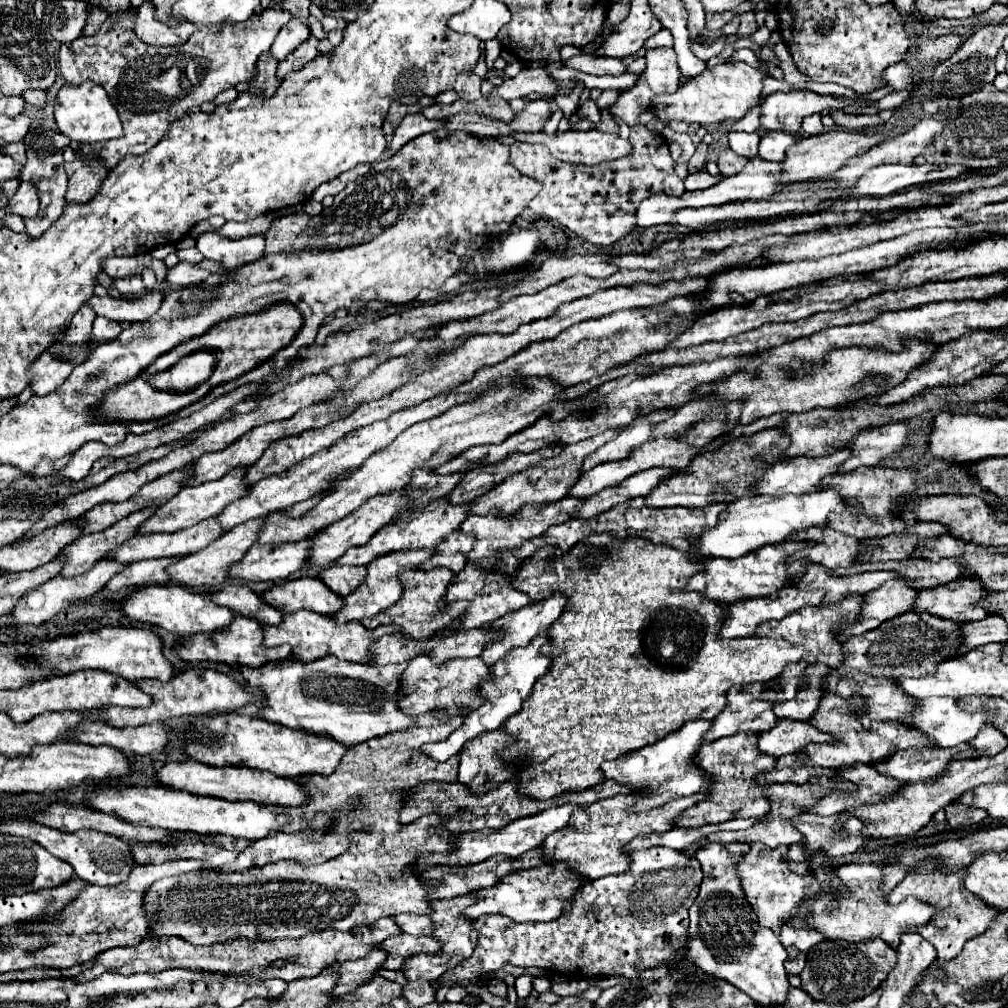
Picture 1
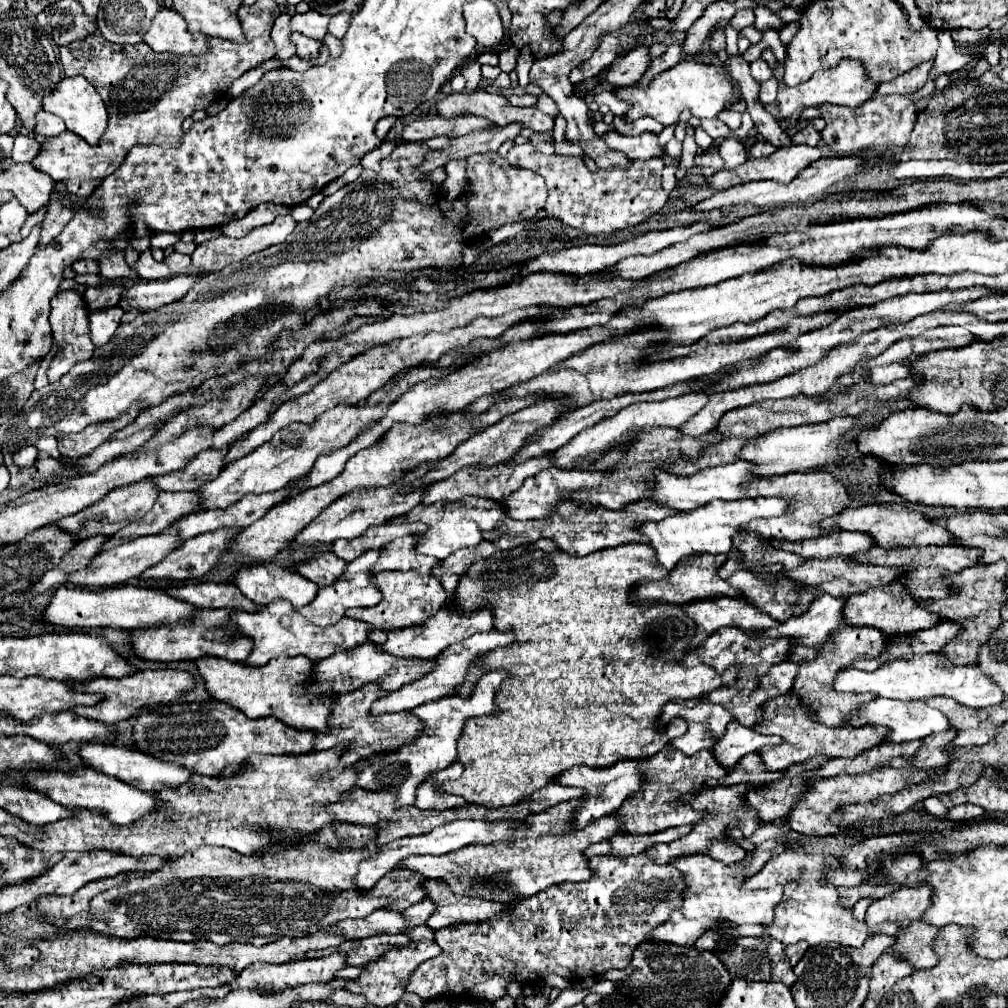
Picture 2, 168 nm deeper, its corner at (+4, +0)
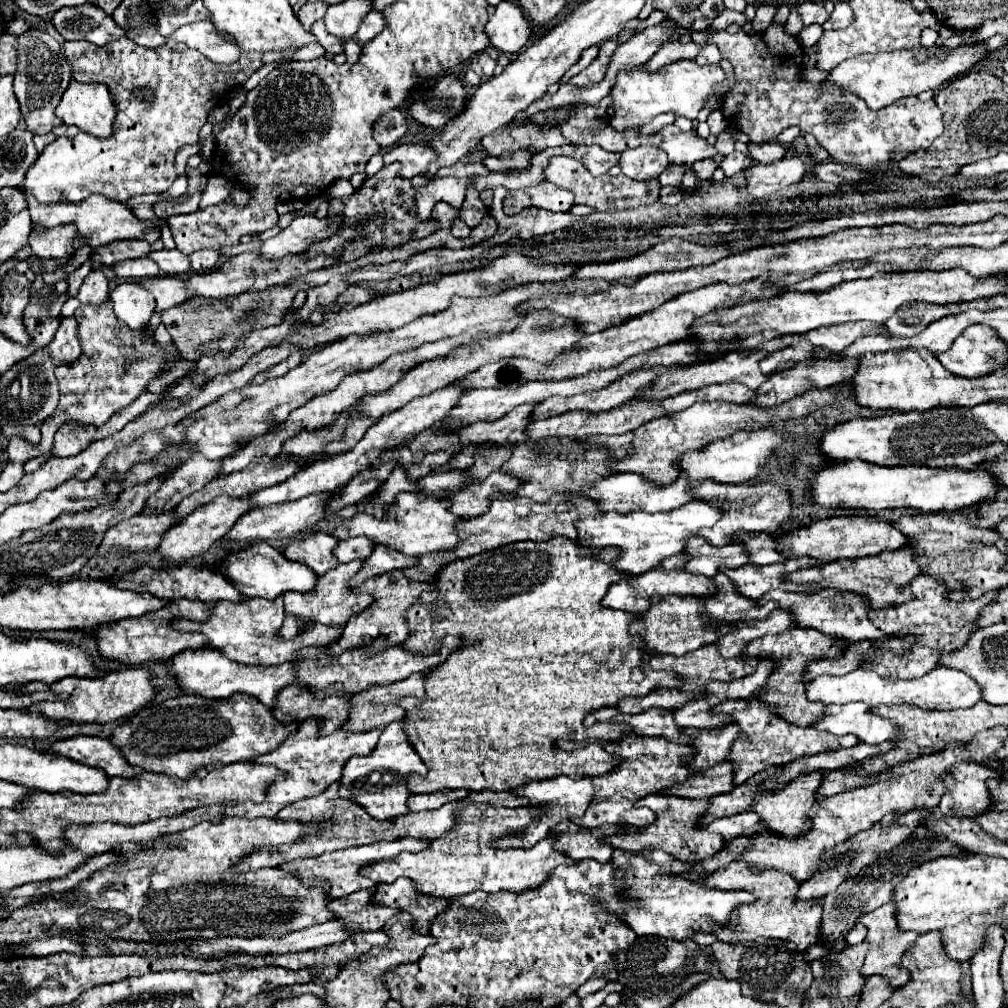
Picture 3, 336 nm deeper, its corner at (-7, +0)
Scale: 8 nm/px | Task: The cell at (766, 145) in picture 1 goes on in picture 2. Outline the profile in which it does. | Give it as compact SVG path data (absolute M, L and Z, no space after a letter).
M758 139L752 147L750 147L750 155L752 157L766 157L766 155L772 155L772 151L776 151L776 147L764 139Z

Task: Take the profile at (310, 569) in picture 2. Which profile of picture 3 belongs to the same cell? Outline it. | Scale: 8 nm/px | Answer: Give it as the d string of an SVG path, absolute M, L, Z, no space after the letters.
M317 531L309 537L293 541L287 547L285 557L311 567L317 575L325 575L329 569L335 569L339 565L339 561L333 555L335 545L337 545L337 539L333 535L325 535Z

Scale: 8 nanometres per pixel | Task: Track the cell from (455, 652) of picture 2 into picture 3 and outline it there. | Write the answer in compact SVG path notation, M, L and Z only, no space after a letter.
M429 669L413 673L405 681L391 683L385 687L371 687L367 691L355 693L351 697L351 713L345 729L349 731L369 731L379 725L387 725L397 719L405 719L405 709L399 705L403 697L423 697L425 677Z

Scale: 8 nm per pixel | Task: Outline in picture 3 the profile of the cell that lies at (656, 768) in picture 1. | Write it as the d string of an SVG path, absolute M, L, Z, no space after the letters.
M561 777L559 779L547 779L547 781L533 781L529 785L525 785L525 789L521 787L517 791L517 795L525 795L531 799L531 805L533 807L541 807L545 813L541 817L539 823L533 823L527 827L527 833L525 837L517 837L517 835L507 835L507 837L501 837L499 841L495 841L493 845L499 847L499 849L513 849L513 847L533 847L535 843L539 843L541 839L549 837L551 835L551 829L563 821L571 821L573 817L583 817L587 807L591 805L591 799L595 795L595 787L593 787L593 779L567 779L567 777Z

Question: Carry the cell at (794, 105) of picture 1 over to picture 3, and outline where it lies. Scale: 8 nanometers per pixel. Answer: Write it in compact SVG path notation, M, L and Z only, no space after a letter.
M965 45L963 49L951 49L947 61L935 63L935 51L929 51L929 57L925 63L915 63L913 55L909 51L893 51L893 53L875 53L875 55L859 55L855 59L847 59L839 63L833 71L829 71L825 85L837 85L843 93L853 93L865 99L869 109L879 111L891 103L895 103L901 97L917 95L925 89L939 89L941 83L955 79L959 75L969 73L969 69L987 55L987 51L981 51L973 45Z

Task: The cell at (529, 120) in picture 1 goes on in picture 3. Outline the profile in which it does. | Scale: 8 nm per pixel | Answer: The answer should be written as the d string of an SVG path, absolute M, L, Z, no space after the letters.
M397 145L397 147L391 147L383 155L385 165L389 165L393 161L403 163L399 175L409 177L409 179L425 173L431 159L435 159L435 151L431 151L427 145Z

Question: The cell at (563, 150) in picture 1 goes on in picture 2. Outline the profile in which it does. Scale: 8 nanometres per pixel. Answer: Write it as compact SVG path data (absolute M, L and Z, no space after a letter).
M610 131L602 137L606 141L606 145L610 149L618 149L618 151L624 151L628 155L628 159L652 159L652 157L660 157L664 159L666 165L674 165L678 163L676 159L668 157L666 149L658 143L658 135L656 133L650 133L650 131L644 131L642 135L636 135L636 137L626 137L626 135L620 135L616 131Z

